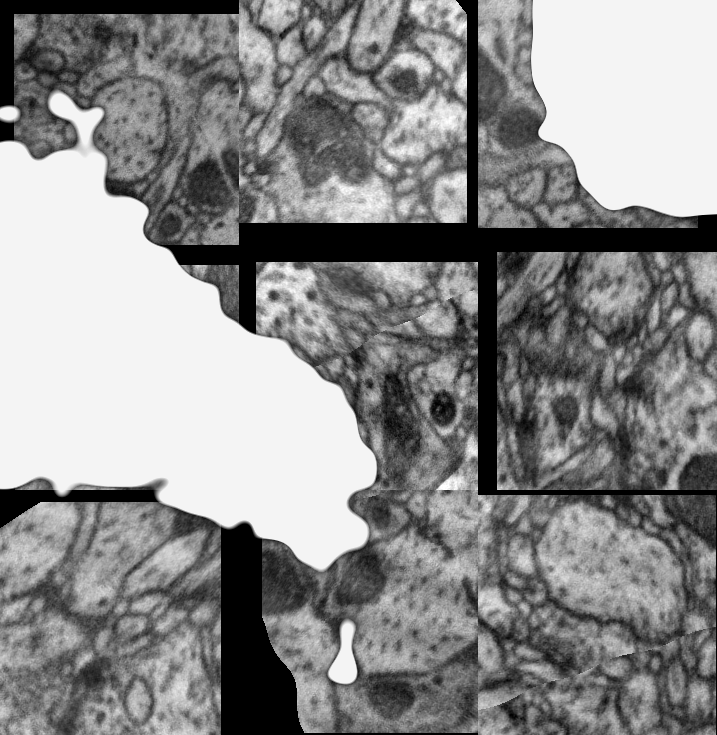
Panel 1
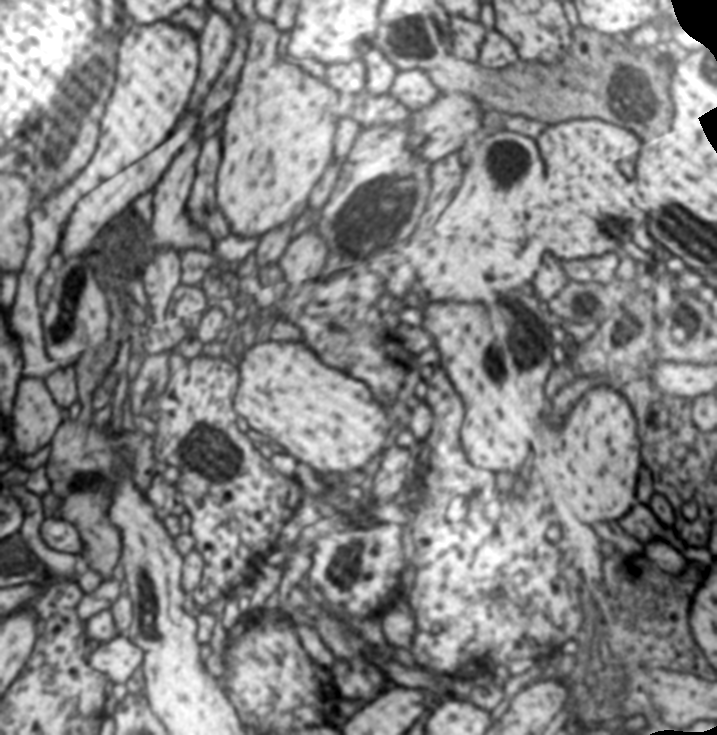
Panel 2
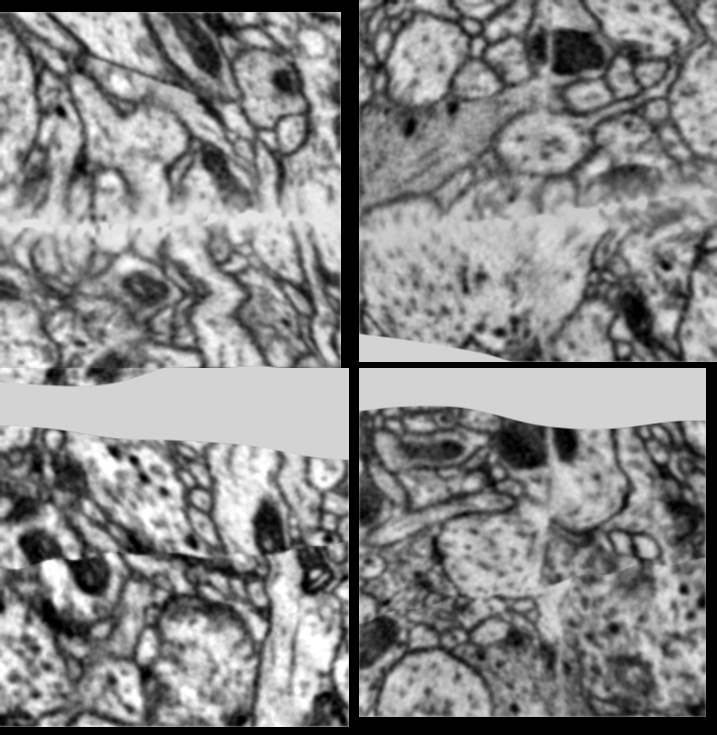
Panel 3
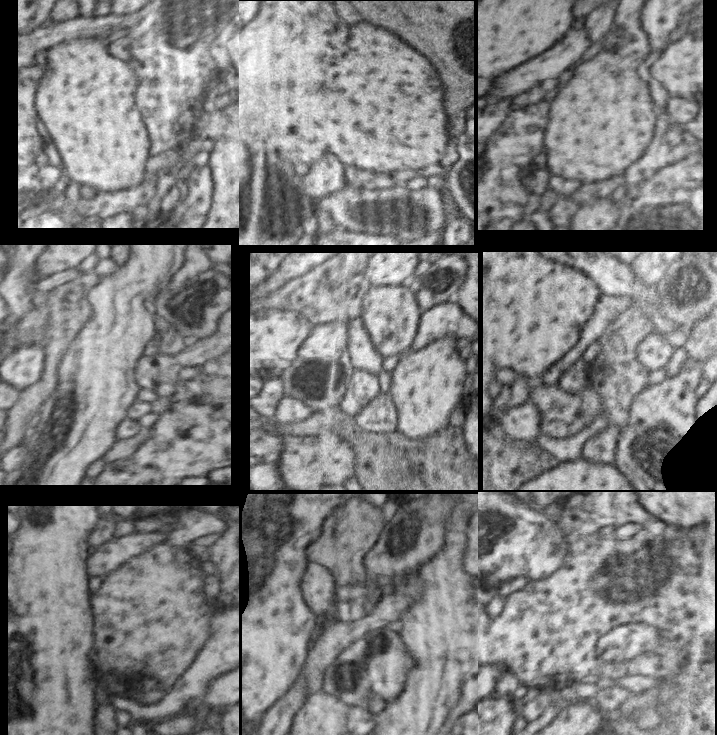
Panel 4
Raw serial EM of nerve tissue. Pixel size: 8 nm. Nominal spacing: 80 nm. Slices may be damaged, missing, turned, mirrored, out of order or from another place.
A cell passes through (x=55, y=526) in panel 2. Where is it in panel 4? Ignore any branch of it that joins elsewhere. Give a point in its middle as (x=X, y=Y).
(x=20, y=368)

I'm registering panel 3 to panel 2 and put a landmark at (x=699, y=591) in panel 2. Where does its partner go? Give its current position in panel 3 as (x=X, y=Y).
(x=467, y=670)

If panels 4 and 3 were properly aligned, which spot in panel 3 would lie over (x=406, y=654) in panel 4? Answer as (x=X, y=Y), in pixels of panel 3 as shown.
(x=188, y=165)

